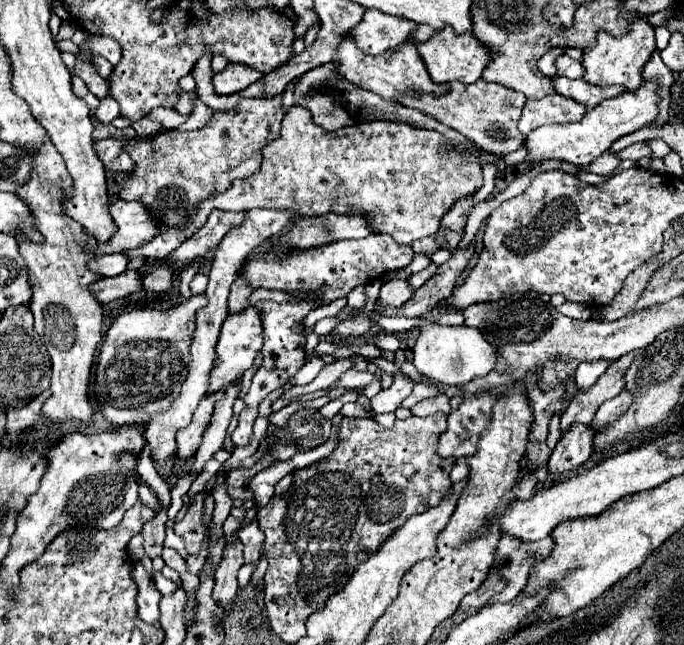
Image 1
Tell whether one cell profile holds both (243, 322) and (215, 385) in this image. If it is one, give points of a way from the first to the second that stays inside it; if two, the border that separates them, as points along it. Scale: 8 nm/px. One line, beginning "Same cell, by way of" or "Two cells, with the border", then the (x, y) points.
Same cell, by way of (228, 358), (225, 368)

